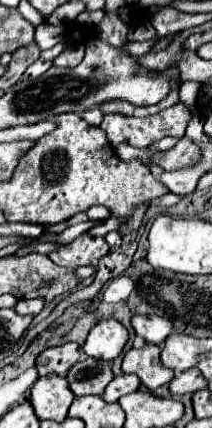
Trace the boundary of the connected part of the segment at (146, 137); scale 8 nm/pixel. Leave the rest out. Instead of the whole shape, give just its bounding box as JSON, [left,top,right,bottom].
[100,103,192,147]

